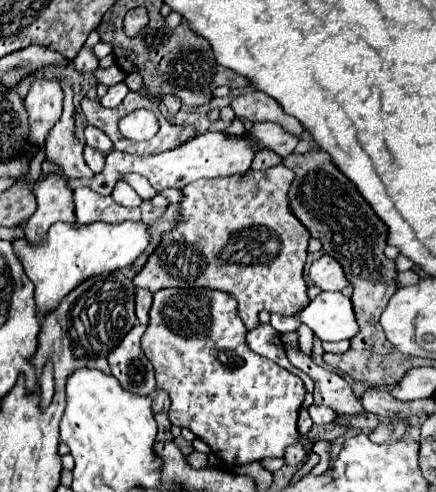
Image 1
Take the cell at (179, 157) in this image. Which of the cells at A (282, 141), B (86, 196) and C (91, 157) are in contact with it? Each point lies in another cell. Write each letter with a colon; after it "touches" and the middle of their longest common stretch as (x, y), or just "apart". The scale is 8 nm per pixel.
A: touches (255, 139)
B: touches (92, 189)
C: touches (103, 167)

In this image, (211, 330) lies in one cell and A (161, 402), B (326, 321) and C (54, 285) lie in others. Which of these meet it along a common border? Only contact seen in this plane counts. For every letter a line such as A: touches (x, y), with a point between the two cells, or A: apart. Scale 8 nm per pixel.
A: touches (168, 397)
B: apart
C: apart

